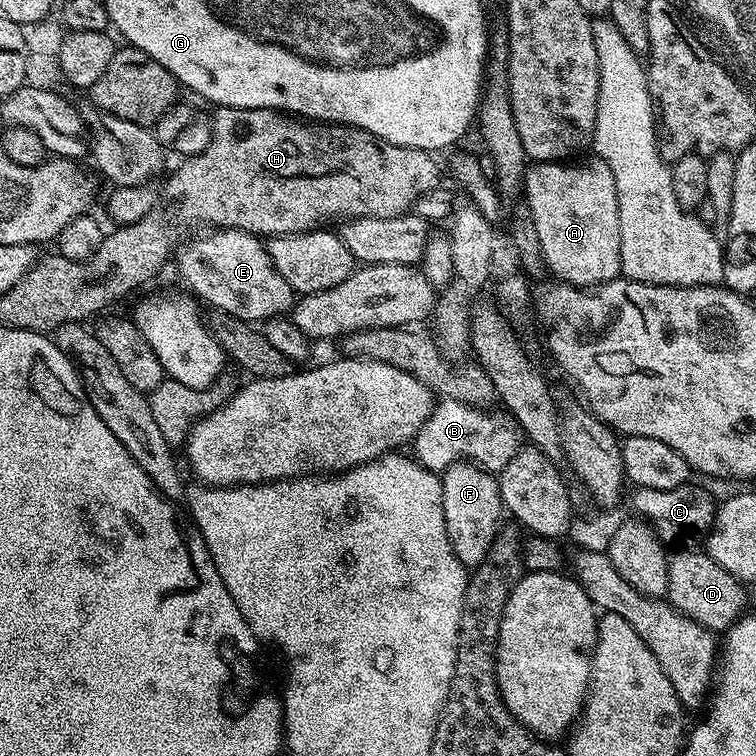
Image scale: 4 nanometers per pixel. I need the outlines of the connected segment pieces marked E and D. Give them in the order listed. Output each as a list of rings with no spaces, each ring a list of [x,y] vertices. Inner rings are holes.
[[[237,228],[216,230],[208,235],[212,236],[204,236],[193,244],[185,243],[179,256],[185,282],[205,305],[209,304],[209,309],[249,322],[291,313],[292,305],[298,299],[297,293],[293,292],[290,282],[278,274],[261,237],[239,232]]]
[[[676,551],[671,553],[668,561],[668,594],[666,597],[668,603],[677,608],[683,616],[689,616],[691,620],[698,622],[713,633],[727,633],[728,629],[745,615],[745,585],[736,580],[734,574],[722,570],[722,566],[718,566],[718,562],[714,562],[714,558],[710,558],[707,551]]]

